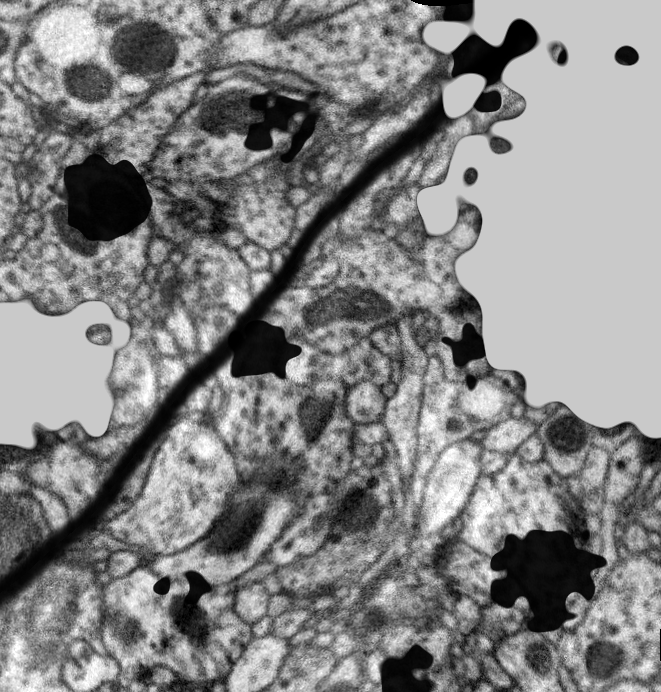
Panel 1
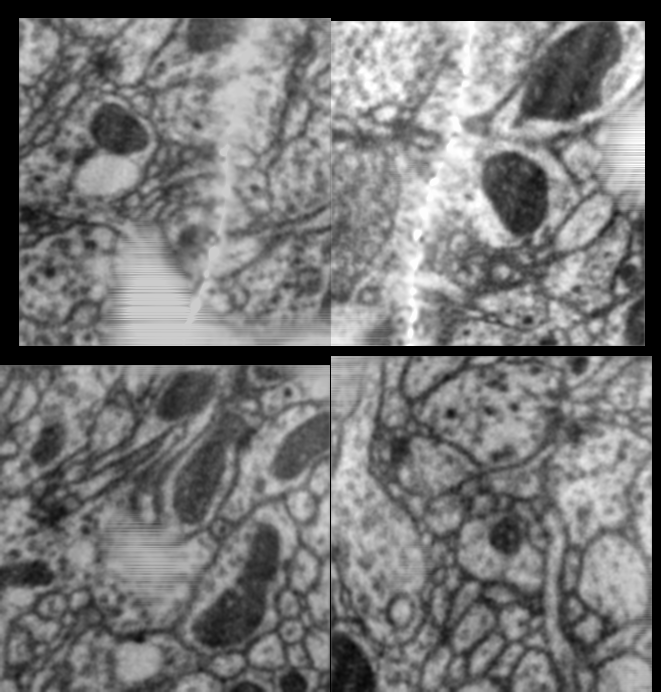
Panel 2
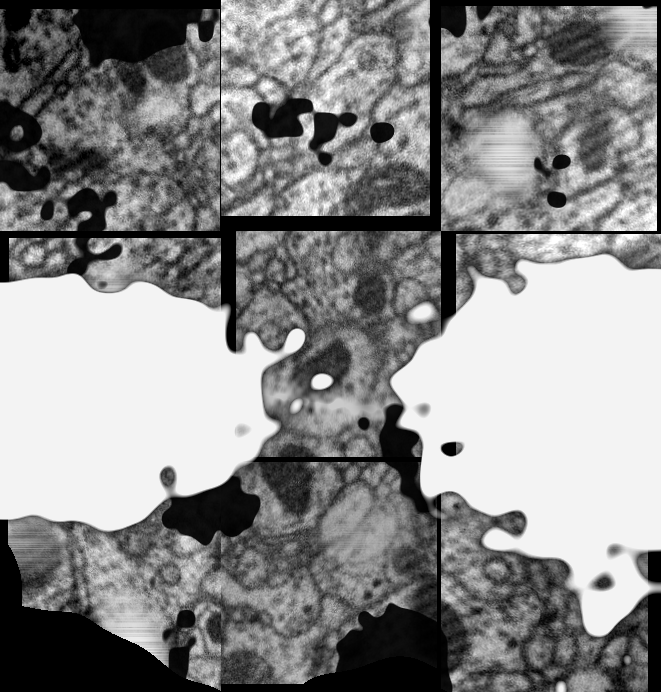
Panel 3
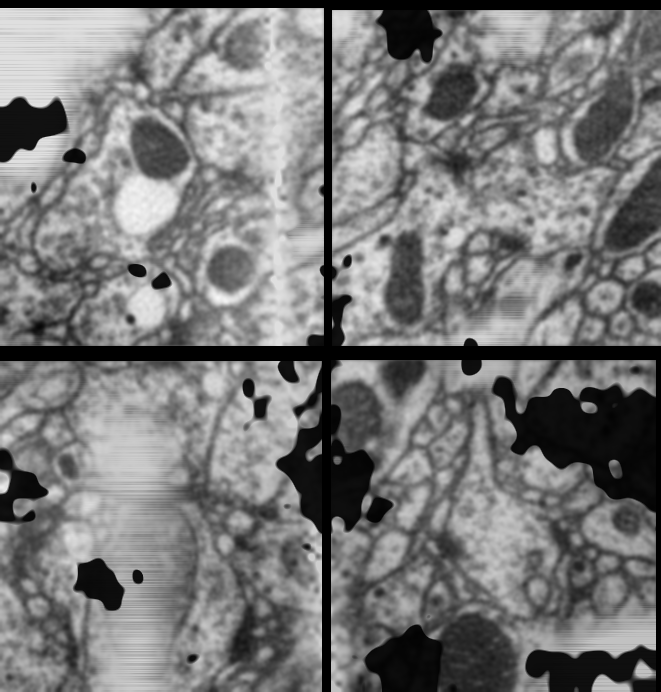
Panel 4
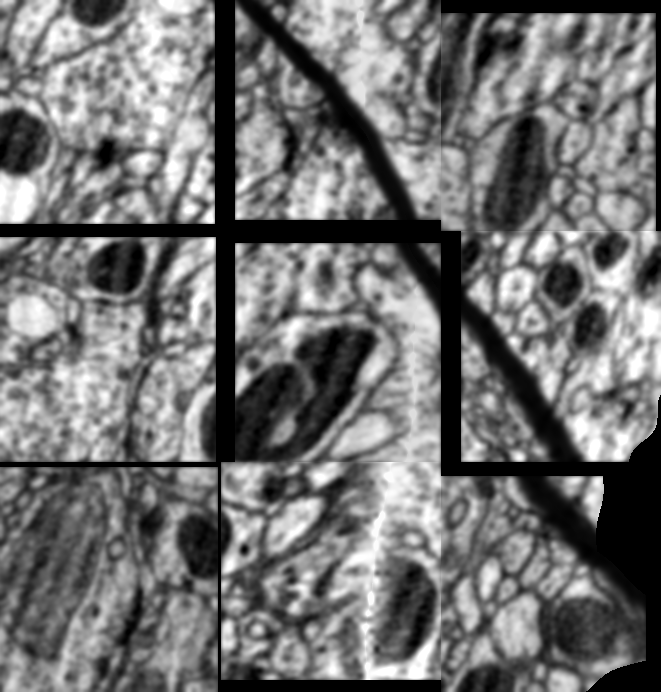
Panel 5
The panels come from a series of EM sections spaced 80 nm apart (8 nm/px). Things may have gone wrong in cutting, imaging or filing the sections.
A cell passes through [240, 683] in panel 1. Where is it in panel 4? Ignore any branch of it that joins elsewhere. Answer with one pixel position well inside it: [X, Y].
[391, 549]

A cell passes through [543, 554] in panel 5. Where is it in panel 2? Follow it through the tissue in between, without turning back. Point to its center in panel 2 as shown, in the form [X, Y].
[490, 649]

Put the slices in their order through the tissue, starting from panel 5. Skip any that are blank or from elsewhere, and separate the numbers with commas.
5, 4, 2, 3, 1

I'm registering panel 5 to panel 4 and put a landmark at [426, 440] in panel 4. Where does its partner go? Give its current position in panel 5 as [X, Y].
[384, 405]

